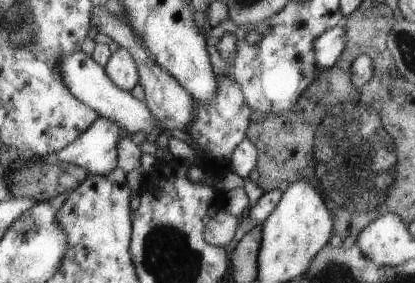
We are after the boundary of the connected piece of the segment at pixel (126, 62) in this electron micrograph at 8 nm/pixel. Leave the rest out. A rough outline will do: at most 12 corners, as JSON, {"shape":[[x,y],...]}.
{"shape":[[123,46],[104,70],[116,85],[131,92],[140,82],[139,67]]}

